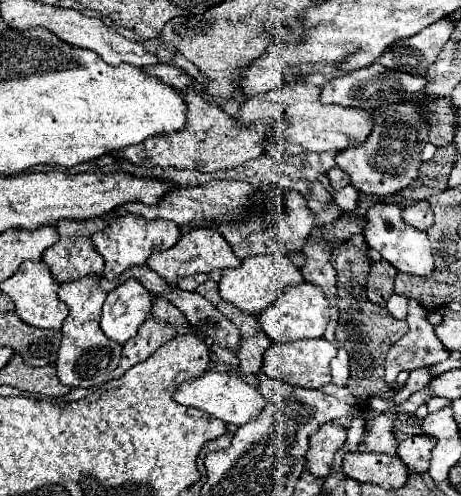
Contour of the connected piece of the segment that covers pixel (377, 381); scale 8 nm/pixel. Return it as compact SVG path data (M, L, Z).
M355 234L349 238L337 254L331 258L331 264L337 270L339 286L337 286L337 306L339 306L339 322L335 328L335 342L339 342L349 352L349 388L355 396L361 396L363 400L373 396L375 392L385 392L387 382L383 380L383 362L387 356L387 350L407 332L407 322L393 318L387 308L381 308L367 300L367 274L371 268L371 258L367 256L369 246L363 238L363 234Z

